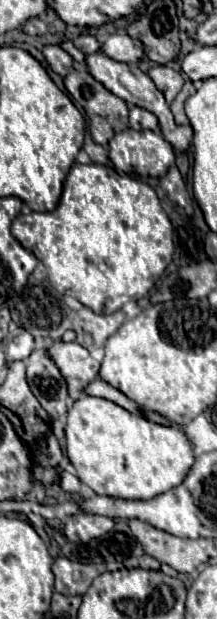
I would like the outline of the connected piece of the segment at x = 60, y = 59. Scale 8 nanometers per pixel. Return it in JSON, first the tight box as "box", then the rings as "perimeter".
{"box":[43,46,73,76],"perimeter":[[[45,46],[43,56],[45,56],[49,68],[59,76],[67,76],[73,70],[73,58],[59,46]]]}

